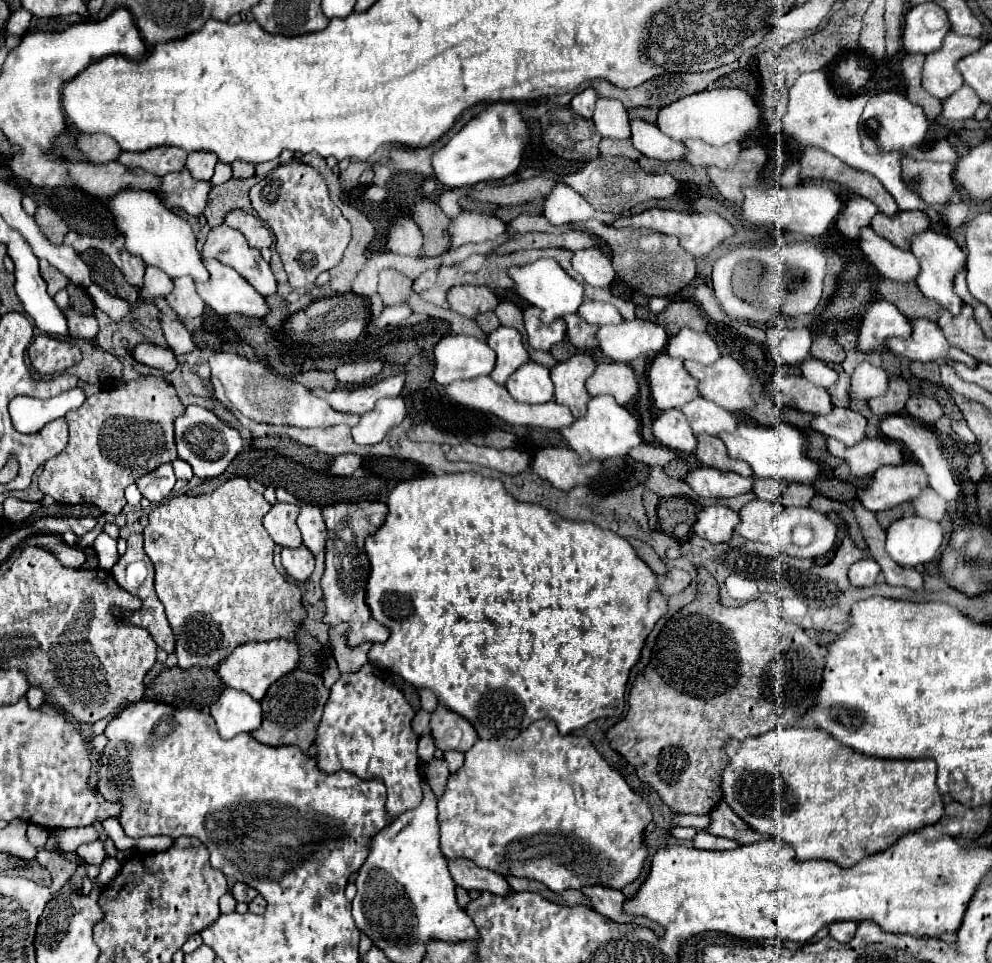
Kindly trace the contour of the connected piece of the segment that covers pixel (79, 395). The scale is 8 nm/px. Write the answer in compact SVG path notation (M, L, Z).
M65 391L51 399L35 399L35 397L15 397L9 403L9 413L13 427L19 433L37 433L47 423L61 419L67 415L67 411L81 407L85 401L83 391Z

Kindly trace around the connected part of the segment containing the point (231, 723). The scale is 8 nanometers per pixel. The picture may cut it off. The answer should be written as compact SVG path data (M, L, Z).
M225 689L221 697L211 705L211 715L217 723L217 731L223 739L231 739L239 733L251 733L261 725L261 703L249 693Z

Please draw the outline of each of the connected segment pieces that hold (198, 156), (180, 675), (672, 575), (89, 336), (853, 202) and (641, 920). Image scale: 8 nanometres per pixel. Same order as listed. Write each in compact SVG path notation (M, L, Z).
M191 153L191 155L187 157L187 165L185 165L185 167L191 171L191 175L193 175L195 179L211 181L215 163L217 163L215 153Z
M171 667L165 669L145 691L145 699L157 699L171 707L203 709L203 705L209 707L221 691L223 683L213 667Z
M671 567L667 577L659 583L659 589L663 595L677 595L681 593L683 589L687 589L691 585L691 575L687 571L681 571L681 569L675 569Z
M67 307L65 311L67 317L67 327L69 335L73 339L83 339L83 341L93 341L97 335L97 317L95 315L83 315L75 311L73 307Z
M851 195L845 209L835 219L835 227L849 239L859 239L859 229L871 223L871 217L877 213L877 207L865 197Z
M587 887L583 889L583 893L591 899L593 907L597 913L611 917L611 921L617 923L635 923L635 925L643 925L653 929L655 935L663 935L663 927L655 925L653 921L647 921L645 917L631 917L623 911L623 903L627 901L627 897L617 891L617 889L609 889L609 887Z

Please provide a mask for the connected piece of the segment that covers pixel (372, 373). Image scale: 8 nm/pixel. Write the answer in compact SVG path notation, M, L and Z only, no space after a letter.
M355 361L355 363L341 363L335 369L335 377L339 383L367 383L369 379L377 377L383 369L381 361Z

